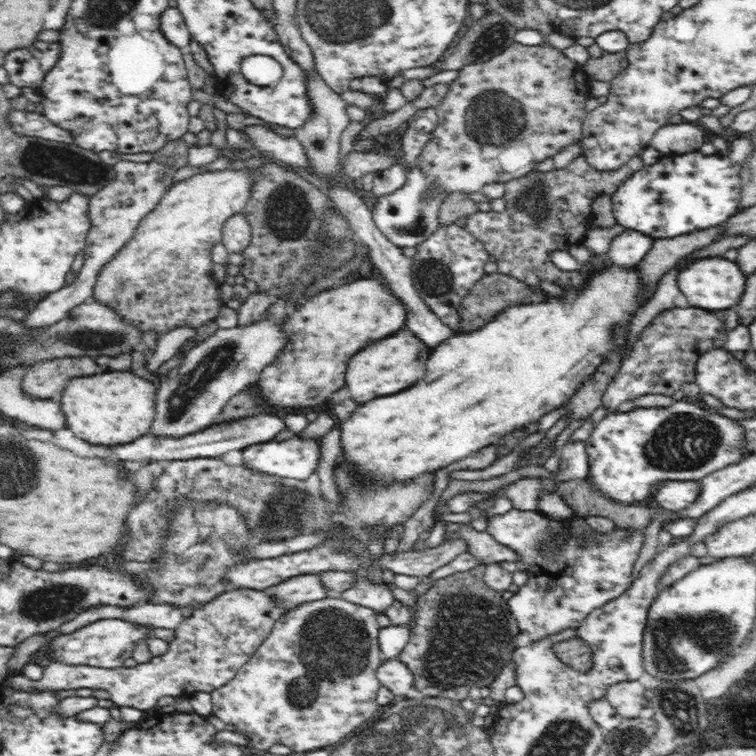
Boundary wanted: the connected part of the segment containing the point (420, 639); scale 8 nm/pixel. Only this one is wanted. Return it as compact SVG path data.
M484 565L456 572L434 582L417 602L416 621L410 633L408 644L398 658L412 673L414 686L406 692L405 698L444 697L456 702L469 698L484 686L490 686L511 661L513 652L520 646L517 621L509 612L509 606L502 598L503 592L492 590L483 579Z

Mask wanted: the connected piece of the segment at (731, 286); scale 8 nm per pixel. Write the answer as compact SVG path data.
M724 258L698 260L696 264L688 266L688 270L680 272L680 276L678 276L678 286L680 286L682 294L686 296L686 300L692 306L707 311L722 310L722 308L731 310L742 294L744 284L746 284L746 276L740 272L736 262L728 262Z

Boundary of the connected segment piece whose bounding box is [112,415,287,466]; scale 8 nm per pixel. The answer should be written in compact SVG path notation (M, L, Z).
M260 415L260 418L252 417L239 419L236 422L213 424L212 427L200 433L188 434L188 437L156 437L150 434L150 436L142 436L142 438L133 440L128 444L112 447L112 452L116 454L120 461L139 466L140 463L157 462L162 464L164 461L217 458L228 454L231 450L244 451L248 446L272 441L272 438L283 430L287 430L287 425L282 418Z

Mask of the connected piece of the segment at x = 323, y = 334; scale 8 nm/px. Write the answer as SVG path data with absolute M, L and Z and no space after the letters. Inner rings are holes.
M376 276L352 284L336 284L311 296L292 314L296 314L296 342L268 370L263 370L256 390L264 402L293 409L313 407L314 400L322 398L324 402L332 392L344 388L350 358L370 342L404 329L407 322L404 302L380 284Z

